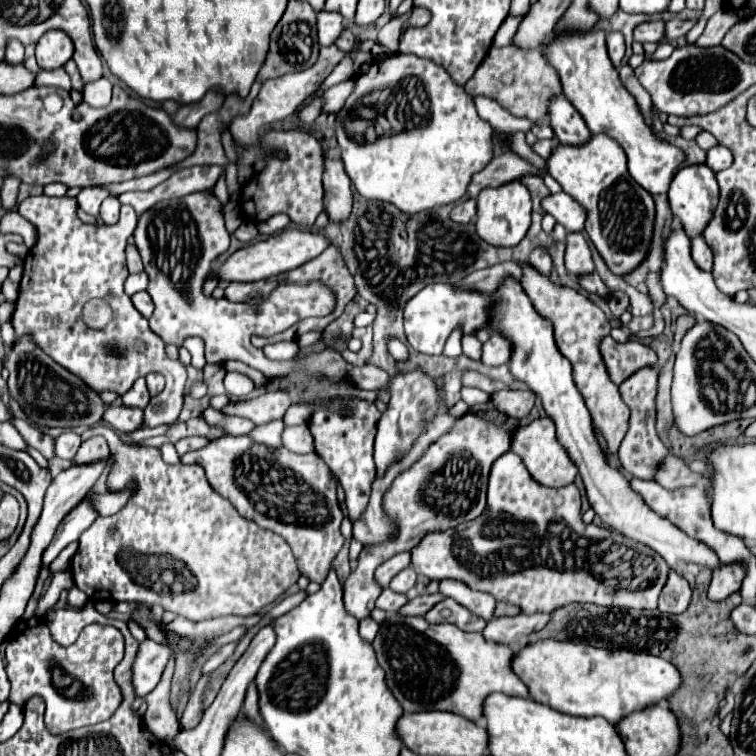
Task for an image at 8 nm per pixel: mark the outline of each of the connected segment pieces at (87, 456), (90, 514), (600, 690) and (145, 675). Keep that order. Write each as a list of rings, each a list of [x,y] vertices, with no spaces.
[[[94,437],[80,445],[74,461],[88,465],[88,463],[96,463],[96,461],[108,461],[108,455],[110,455],[110,451],[108,451],[106,441],[102,437]]]
[[[82,501],[74,511],[70,511],[70,515],[66,515],[66,519],[58,525],[58,531],[50,543],[50,547],[46,549],[44,555],[44,565],[50,565],[52,559],[72,541],[78,541],[78,537],[82,535],[82,531],[86,531],[86,527],[90,527],[90,523],[98,517],[98,513],[86,503]]]
[[[554,639],[536,641],[532,645],[522,647],[518,653],[514,653],[514,659],[510,665],[512,665],[512,671],[520,677],[520,681],[528,687],[528,693],[536,703],[548,705],[560,713],[576,715],[576,717],[600,715],[612,725],[616,725],[618,719],[624,719],[626,715],[640,711],[642,707],[648,707],[650,703],[668,699],[668,695],[680,687],[678,669],[672,663],[658,659],[654,655],[632,653],[632,651],[608,651],[608,649],[596,649],[590,645],[564,643]]]
[[[144,639],[138,645],[138,653],[132,663],[132,687],[136,697],[146,697],[158,685],[170,655],[170,647],[162,647],[150,639]]]

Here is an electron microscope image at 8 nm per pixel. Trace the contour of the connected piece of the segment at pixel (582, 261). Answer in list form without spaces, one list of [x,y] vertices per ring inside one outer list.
[[[580,233],[568,235],[568,249],[566,249],[566,269],[572,277],[584,277],[594,273],[592,255],[588,249],[588,243]]]

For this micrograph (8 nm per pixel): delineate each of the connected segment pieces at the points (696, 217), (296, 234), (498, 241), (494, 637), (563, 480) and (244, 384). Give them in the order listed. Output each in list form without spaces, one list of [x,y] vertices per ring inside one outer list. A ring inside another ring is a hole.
[[[706,163],[682,167],[682,169],[674,175],[674,181],[670,183],[668,199],[670,199],[672,213],[680,219],[680,223],[682,223],[684,229],[686,229],[686,233],[688,233],[690,237],[700,235],[700,233],[704,231],[706,223],[710,223],[710,215],[714,213],[714,207],[716,207],[716,203],[718,203],[718,183],[716,183],[714,171],[710,171],[710,167],[708,167]]]
[[[284,229],[282,233],[268,237],[266,241],[258,241],[238,249],[224,265],[218,267],[216,275],[222,281],[258,281],[258,279],[276,277],[300,267],[302,263],[308,263],[310,259],[318,257],[326,247],[330,247],[330,239],[322,231],[312,233],[302,229]]]
[[[506,183],[506,187],[496,187],[496,189],[486,189],[478,195],[478,215],[476,215],[476,233],[494,247],[514,247],[518,245],[530,223],[532,223],[532,203],[530,203],[530,193],[528,189],[520,183]]]
[[[534,613],[534,615],[516,615],[516,617],[494,617],[486,629],[484,637],[490,641],[498,641],[502,645],[510,645],[512,641],[520,639],[522,635],[528,637],[530,633],[536,633],[544,629],[550,621],[550,615],[546,613]]]
[[[540,417],[540,419],[534,419],[532,423],[528,423],[526,427],[518,427],[518,431],[514,431],[512,451],[522,457],[532,479],[544,487],[570,485],[578,475],[574,461],[570,459],[566,449],[556,439],[556,427],[554,427],[554,421],[550,417]]]
[[[228,371],[224,377],[224,387],[228,395],[234,397],[246,397],[254,389],[254,381],[238,371]]]

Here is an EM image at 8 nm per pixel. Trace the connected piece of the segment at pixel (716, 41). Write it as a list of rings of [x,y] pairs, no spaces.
[[[718,11],[710,17],[704,33],[696,39],[696,47],[712,47],[712,45],[720,45],[724,35],[730,31],[730,27],[734,27],[734,23],[738,23],[740,17],[734,11]]]

